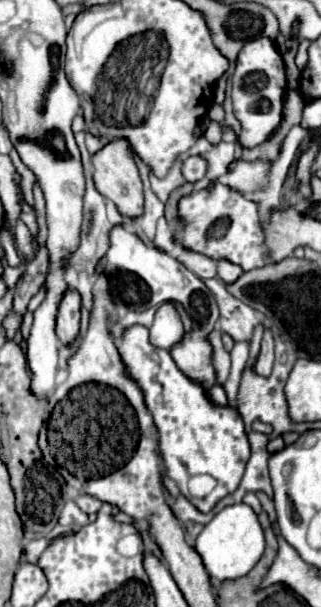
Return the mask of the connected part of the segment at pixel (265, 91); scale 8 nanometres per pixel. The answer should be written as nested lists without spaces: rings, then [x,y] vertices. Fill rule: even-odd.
[[[258,38],[248,44],[238,54],[238,64],[232,76],[232,104],[234,116],[240,122],[242,130],[238,142],[242,148],[254,148],[262,144],[282,122],[282,102],[286,90],[284,62],[270,38]]]

